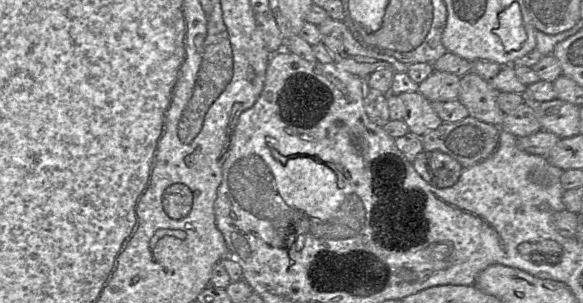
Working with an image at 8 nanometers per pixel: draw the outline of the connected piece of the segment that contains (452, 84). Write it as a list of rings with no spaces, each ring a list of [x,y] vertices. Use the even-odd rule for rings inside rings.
[[[434,70],[418,87],[430,102],[447,102],[458,99],[460,78],[455,74]]]

